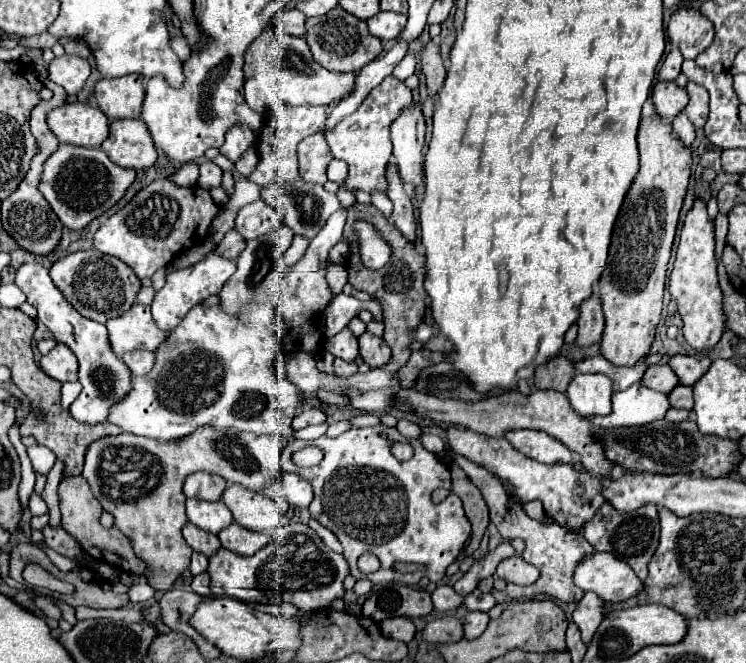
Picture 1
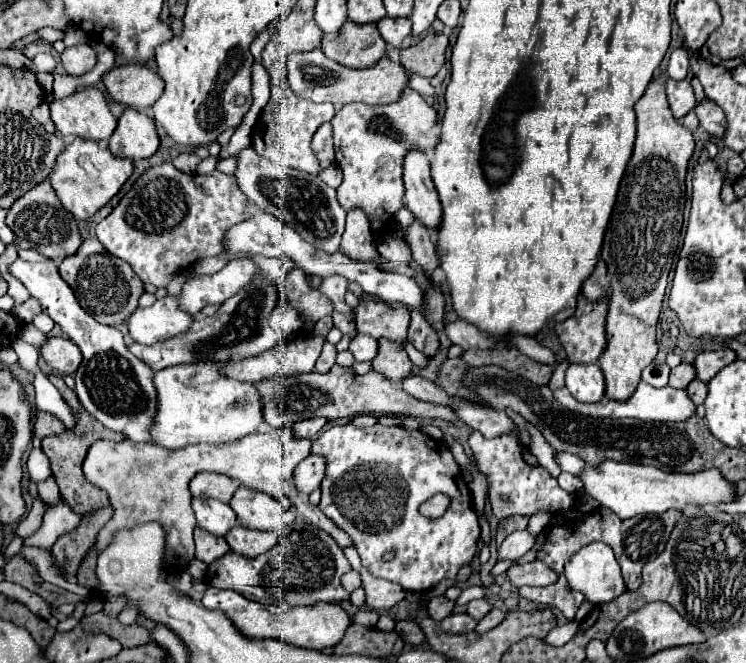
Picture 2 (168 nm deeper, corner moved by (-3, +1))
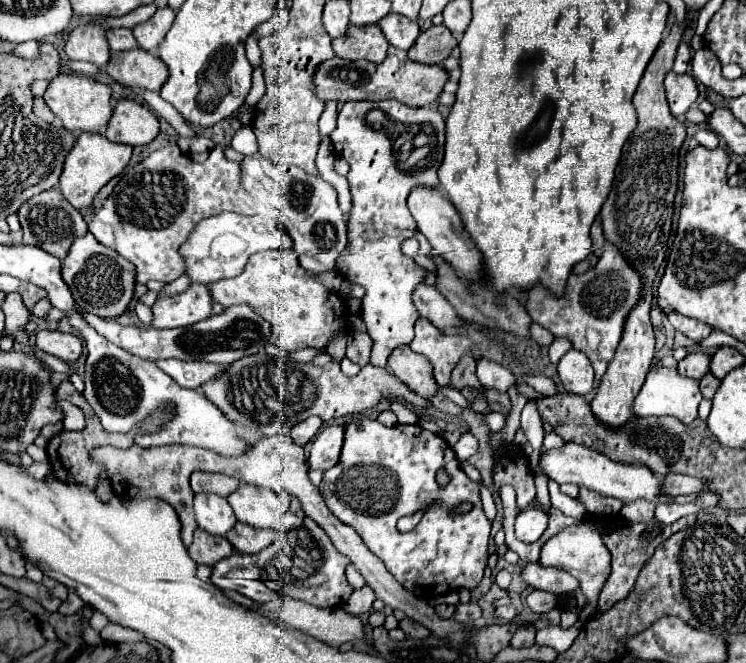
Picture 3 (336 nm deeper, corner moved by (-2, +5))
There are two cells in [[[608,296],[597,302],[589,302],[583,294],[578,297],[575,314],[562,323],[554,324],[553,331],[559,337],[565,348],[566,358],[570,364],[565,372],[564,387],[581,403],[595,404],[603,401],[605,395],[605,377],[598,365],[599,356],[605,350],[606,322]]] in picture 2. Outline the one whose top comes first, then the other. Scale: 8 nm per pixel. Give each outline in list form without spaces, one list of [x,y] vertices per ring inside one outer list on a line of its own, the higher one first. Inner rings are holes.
[[[583,294],[578,297],[575,314],[562,323],[554,324],[553,331],[565,348],[570,363],[596,363],[605,350],[608,296],[589,302]]]
[[[598,362],[570,363],[565,372],[564,383],[573,398],[581,403],[595,404],[606,398],[605,377]]]

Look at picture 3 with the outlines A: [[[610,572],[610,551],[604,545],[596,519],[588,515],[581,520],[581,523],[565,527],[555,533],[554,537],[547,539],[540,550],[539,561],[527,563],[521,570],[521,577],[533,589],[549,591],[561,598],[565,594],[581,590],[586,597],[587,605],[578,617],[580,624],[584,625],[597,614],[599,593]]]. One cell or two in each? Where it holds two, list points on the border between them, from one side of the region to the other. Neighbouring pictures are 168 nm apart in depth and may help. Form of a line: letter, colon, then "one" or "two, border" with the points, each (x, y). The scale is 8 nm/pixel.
A: two, border (537, 561), (543, 566), (551, 565), (567, 571), (578, 582), (579, 589)

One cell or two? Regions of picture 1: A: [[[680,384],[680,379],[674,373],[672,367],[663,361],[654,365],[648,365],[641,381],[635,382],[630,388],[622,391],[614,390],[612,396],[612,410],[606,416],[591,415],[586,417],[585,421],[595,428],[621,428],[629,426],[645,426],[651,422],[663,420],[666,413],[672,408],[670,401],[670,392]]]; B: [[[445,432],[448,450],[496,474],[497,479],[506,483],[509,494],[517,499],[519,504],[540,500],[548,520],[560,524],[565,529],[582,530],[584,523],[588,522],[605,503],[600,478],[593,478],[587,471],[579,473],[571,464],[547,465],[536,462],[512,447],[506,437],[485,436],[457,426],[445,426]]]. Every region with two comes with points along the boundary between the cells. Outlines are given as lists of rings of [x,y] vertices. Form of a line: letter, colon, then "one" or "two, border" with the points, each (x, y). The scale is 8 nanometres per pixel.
A: two, border (641, 380), (649, 387), (669, 394)
B: one

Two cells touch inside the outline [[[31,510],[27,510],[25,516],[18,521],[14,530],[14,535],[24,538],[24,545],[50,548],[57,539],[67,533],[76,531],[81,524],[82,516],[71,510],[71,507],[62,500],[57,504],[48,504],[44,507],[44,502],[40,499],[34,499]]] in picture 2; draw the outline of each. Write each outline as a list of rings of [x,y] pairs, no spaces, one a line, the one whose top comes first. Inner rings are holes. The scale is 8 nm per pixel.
[[[34,499],[31,510],[27,510],[25,516],[18,521],[14,530],[14,535],[22,538],[31,537],[39,531],[41,524],[43,523],[43,516],[46,512],[44,502],[40,499]]]
[[[62,500],[57,504],[48,504],[39,531],[24,538],[24,545],[50,548],[62,535],[76,531],[82,518]]]

